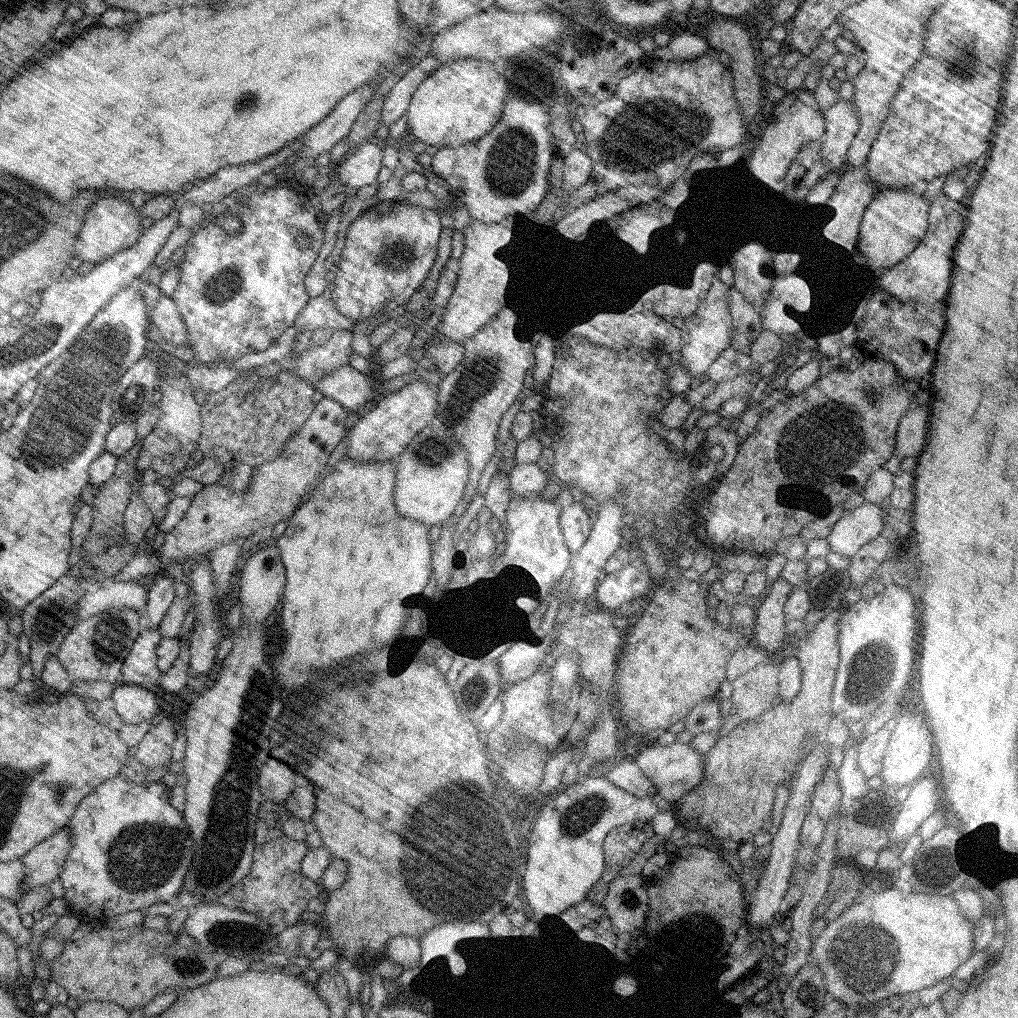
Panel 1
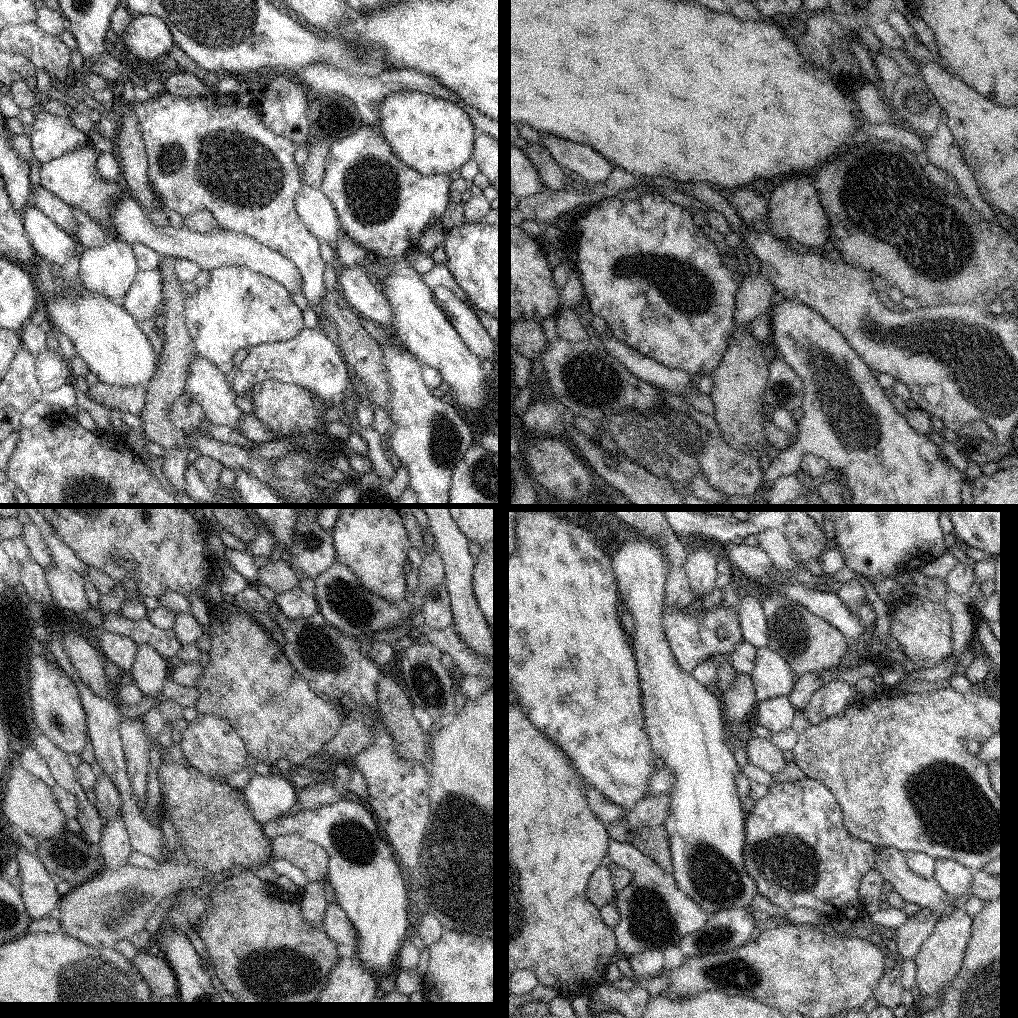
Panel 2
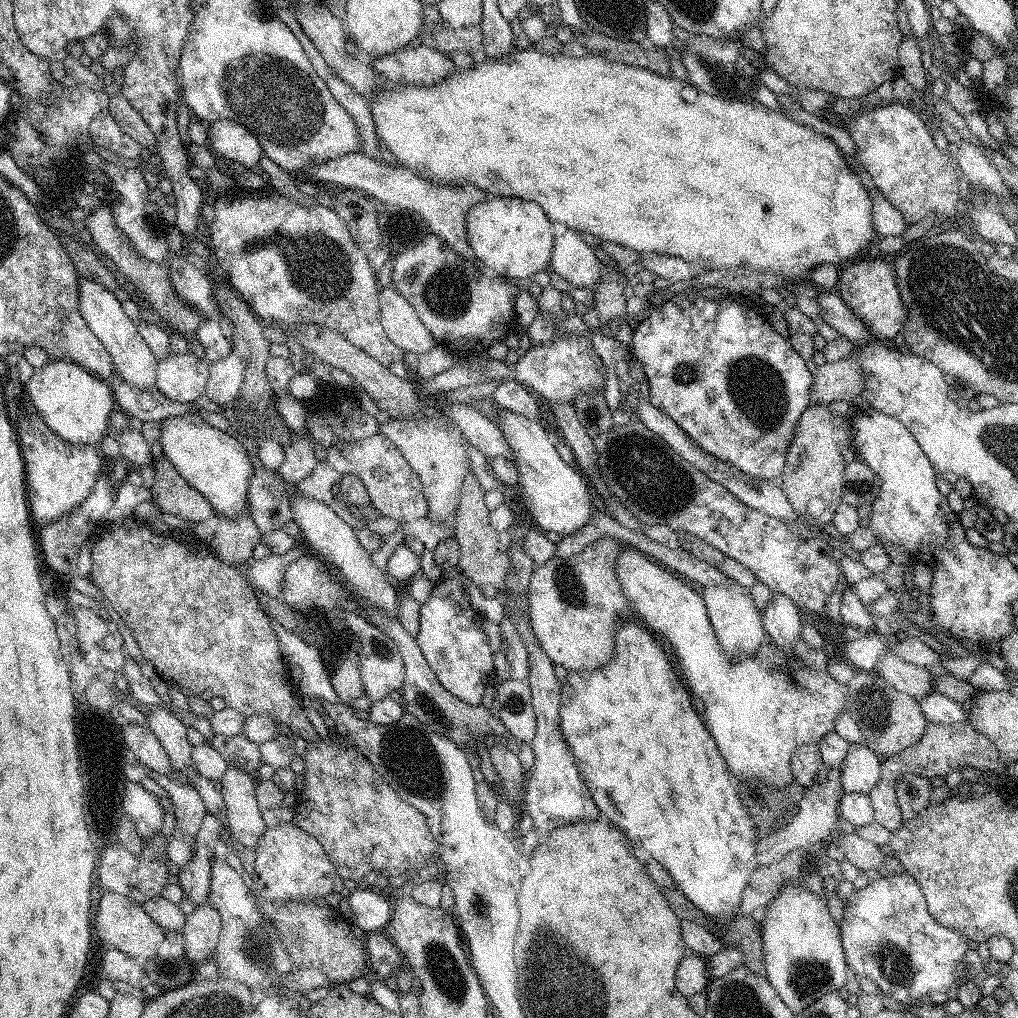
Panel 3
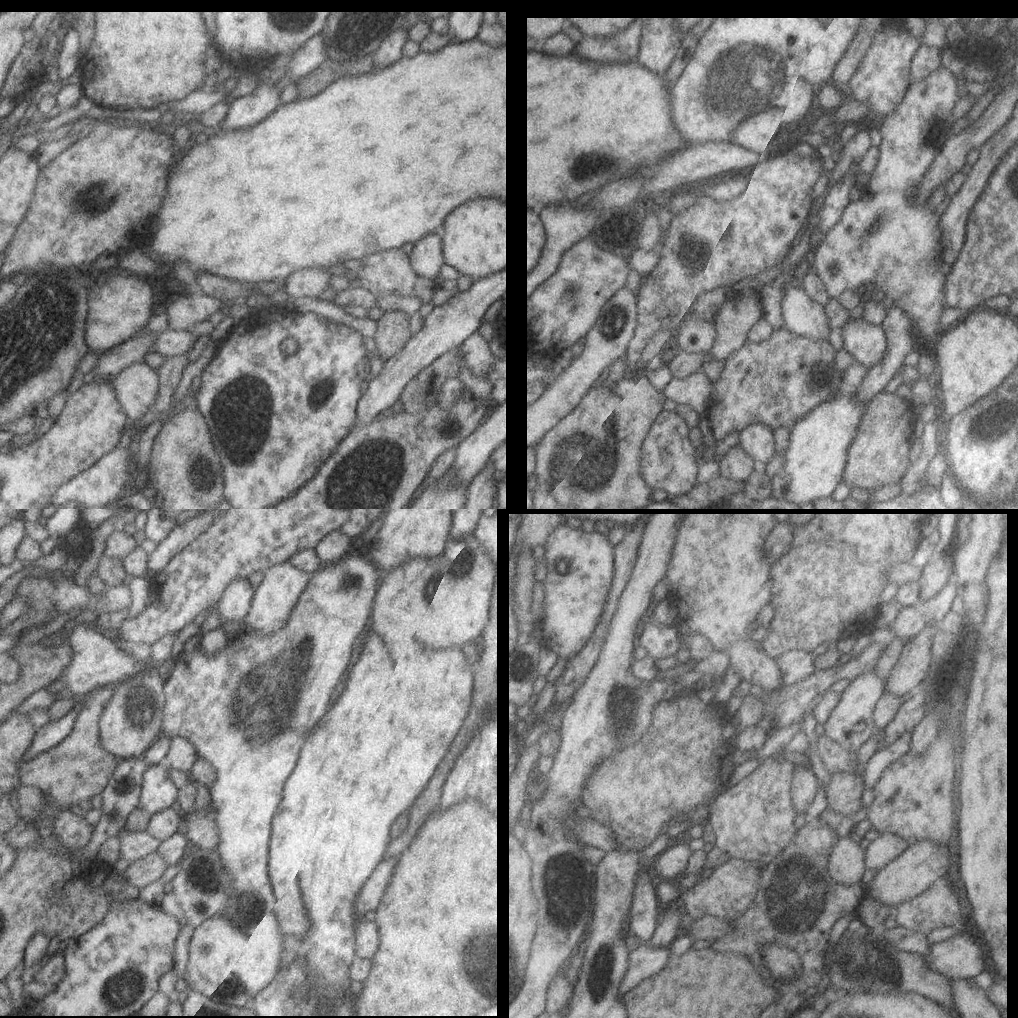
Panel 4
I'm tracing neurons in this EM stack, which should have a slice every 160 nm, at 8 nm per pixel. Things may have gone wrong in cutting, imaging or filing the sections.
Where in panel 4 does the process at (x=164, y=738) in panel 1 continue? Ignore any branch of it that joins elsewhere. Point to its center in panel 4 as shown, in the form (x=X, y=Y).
(x=143, y=872)

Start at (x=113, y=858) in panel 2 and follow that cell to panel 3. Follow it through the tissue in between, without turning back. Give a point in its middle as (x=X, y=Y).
(x=200, y=929)

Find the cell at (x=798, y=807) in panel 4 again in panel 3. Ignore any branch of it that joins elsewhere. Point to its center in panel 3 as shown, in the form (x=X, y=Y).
(x=245, y=822)

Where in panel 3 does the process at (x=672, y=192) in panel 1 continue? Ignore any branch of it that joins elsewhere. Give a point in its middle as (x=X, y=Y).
(x=152, y=279)

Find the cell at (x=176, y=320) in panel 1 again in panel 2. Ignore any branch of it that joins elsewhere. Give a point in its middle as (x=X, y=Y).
(x=753, y=298)

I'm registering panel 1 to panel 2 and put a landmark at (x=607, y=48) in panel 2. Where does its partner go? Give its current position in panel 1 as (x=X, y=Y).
(x=272, y=41)

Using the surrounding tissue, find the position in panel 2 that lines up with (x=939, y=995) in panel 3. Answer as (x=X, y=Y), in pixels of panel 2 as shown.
(x=857, y=905)

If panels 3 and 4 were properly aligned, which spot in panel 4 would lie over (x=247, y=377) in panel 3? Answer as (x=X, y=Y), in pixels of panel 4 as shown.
(x=799, y=335)

